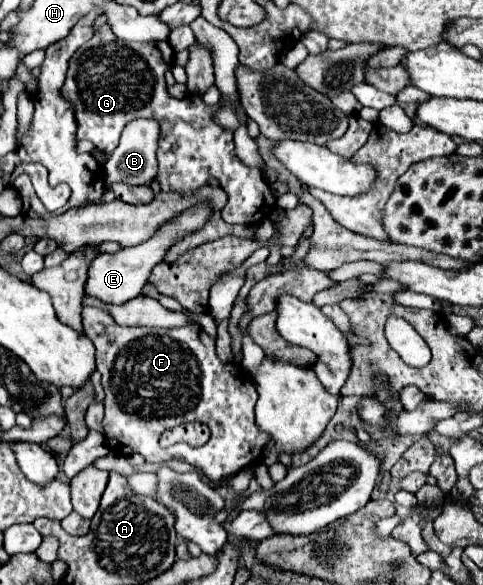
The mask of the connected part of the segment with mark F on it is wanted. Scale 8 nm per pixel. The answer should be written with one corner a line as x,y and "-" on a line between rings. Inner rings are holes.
98,308
82,310
84,334
96,346
96,368
102,374
102,386
106,392
104,404
106,414
102,420
104,436
108,446
116,454
138,452
146,458
146,462
160,462
170,458
184,458
186,462
202,468
210,480
220,480
224,476
236,474
240,468
260,462
260,452
264,448
264,432
256,428
254,422
254,404
258,400
258,392
254,388
254,380
244,372
240,364
224,364
218,360
214,350
214,336
204,334
202,328
192,322
180,328
120,328
114,318
-
182,422
202,422
210,428
210,440
200,446
170,446
162,448
158,444
160,434
166,428
178,426

